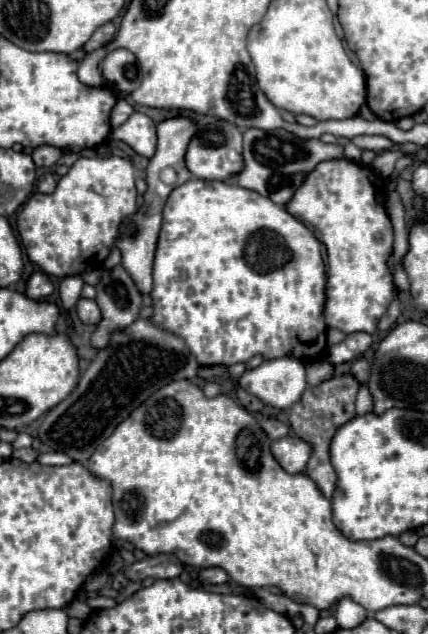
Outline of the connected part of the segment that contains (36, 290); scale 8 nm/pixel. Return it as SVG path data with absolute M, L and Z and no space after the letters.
M35 271L29 279L27 279L27 297L31 299L43 299L47 295L51 295L53 291L53 283L49 279L49 275Z

